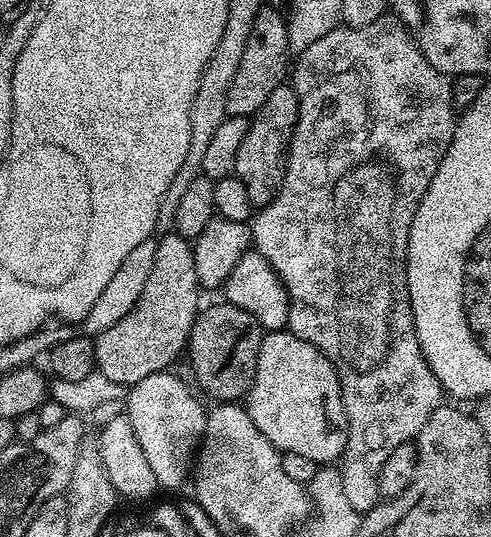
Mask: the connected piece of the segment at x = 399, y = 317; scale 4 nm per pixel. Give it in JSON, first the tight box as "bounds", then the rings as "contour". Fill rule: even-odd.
{"bounds":[251,16,457,515],"contour":[[[384,16],[373,24],[365,24],[365,28],[338,25],[330,30],[321,40],[313,40],[309,48],[298,51],[293,69],[289,74],[289,82],[299,101],[299,119],[291,132],[291,144],[287,147],[287,171],[283,173],[283,183],[275,194],[275,199],[268,206],[262,207],[252,217],[251,241],[265,260],[277,272],[277,276],[285,284],[289,296],[289,320],[287,326],[290,333],[296,334],[301,340],[313,344],[335,366],[341,384],[343,407],[347,417],[347,443],[337,468],[341,472],[341,484],[345,488],[345,496],[349,505],[359,515],[368,514],[381,499],[377,480],[381,472],[381,464],[389,460],[393,448],[412,441],[425,428],[425,420],[433,416],[433,412],[445,398],[442,384],[433,376],[433,368],[425,360],[421,352],[421,344],[417,340],[417,332],[413,324],[413,312],[407,287],[407,245],[409,244],[409,228],[413,224],[413,216],[449,148],[455,135],[457,111],[451,105],[451,83],[448,75],[441,73],[415,45],[406,28],[394,16]]]}

